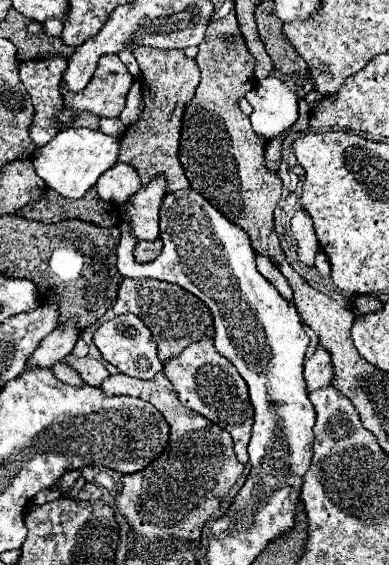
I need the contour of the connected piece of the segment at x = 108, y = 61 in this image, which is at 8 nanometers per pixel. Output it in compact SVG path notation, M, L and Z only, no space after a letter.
M101 56L97 70L83 92L67 92L67 88L61 88L61 92L65 104L75 108L75 114L91 112L95 116L117 118L125 108L131 84L133 76L119 56Z

